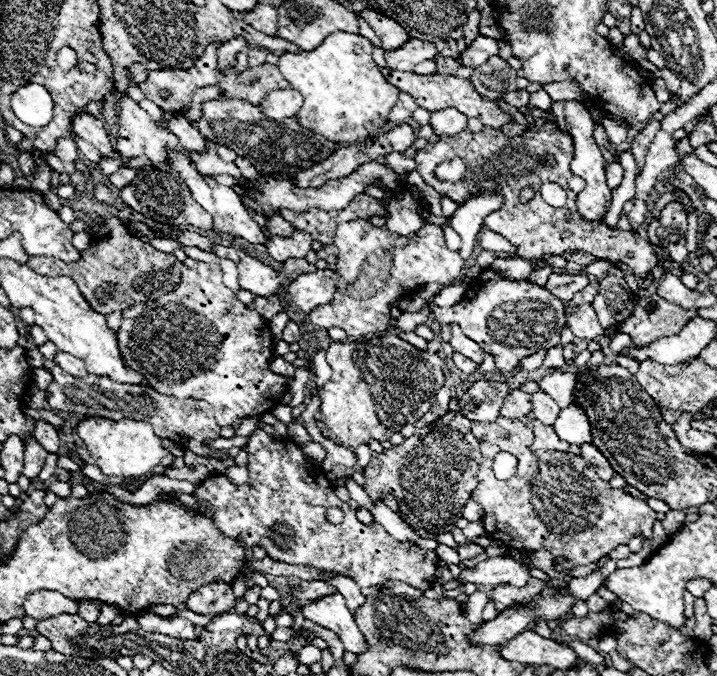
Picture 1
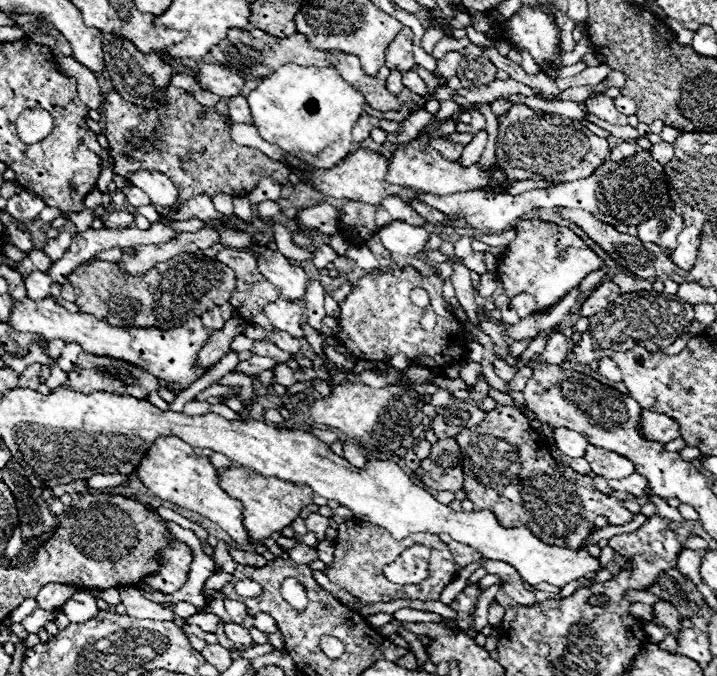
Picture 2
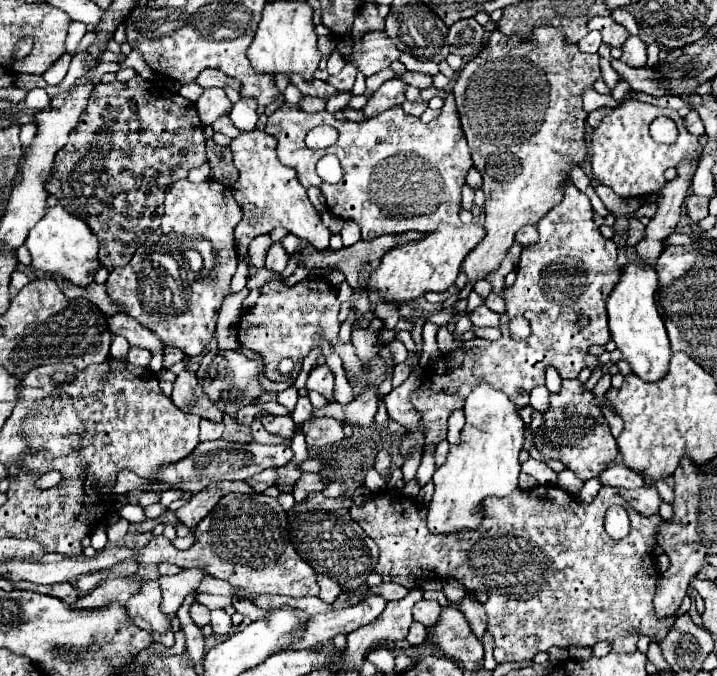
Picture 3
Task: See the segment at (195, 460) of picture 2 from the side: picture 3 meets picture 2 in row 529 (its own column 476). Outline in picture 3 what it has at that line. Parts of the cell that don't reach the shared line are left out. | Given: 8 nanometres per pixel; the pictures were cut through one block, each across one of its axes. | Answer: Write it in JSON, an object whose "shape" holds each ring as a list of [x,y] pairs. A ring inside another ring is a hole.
{"shape":[[[442,222],[438,230],[424,234],[420,240],[400,244],[386,252],[382,256],[380,266],[372,272],[368,280],[368,292],[370,292],[370,308],[374,310],[374,304],[380,300],[392,300],[392,302],[412,302],[424,292],[442,292],[450,288],[460,272],[460,264],[466,258],[466,254],[484,238],[484,226],[480,222],[472,222],[468,226],[452,226]]]}

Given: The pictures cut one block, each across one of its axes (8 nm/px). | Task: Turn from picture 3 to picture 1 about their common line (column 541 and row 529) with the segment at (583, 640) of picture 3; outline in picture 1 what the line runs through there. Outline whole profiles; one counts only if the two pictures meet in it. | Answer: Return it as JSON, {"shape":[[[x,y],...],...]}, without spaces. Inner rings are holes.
{"shape":[[[502,416],[492,424],[472,422],[472,432],[480,440],[482,448],[478,488],[472,492],[472,500],[482,506],[482,524],[492,540],[502,540],[508,548],[516,550],[548,550],[552,556],[572,558],[574,568],[596,562],[616,546],[628,544],[634,536],[646,540],[652,538],[656,512],[648,508],[646,502],[600,480],[598,474],[584,464],[582,456],[566,454],[566,464],[550,464],[544,452],[532,450],[534,440],[528,440],[528,430],[528,424]],[[500,450],[512,452],[520,462],[518,472],[508,480],[498,480],[492,472],[492,460]],[[536,472],[538,482],[530,482]]]}

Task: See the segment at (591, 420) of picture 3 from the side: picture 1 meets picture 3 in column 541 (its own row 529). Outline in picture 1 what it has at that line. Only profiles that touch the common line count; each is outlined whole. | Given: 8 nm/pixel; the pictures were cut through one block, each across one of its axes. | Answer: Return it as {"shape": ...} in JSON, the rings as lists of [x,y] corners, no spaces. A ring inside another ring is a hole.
{"shape":[[[446,412],[426,428],[416,430],[404,444],[392,446],[382,454],[372,452],[366,476],[366,494],[372,500],[380,500],[380,492],[390,492],[400,502],[400,510],[406,514],[406,522],[422,526],[426,530],[444,534],[456,528],[456,520],[462,518],[462,508],[470,500],[478,484],[480,470],[480,444],[472,434],[472,422],[460,412]]]}

